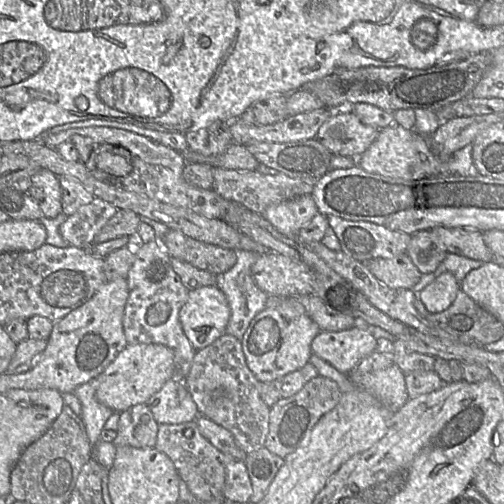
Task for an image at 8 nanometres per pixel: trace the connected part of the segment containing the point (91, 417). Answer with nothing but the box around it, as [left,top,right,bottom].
[73,377,114,456]

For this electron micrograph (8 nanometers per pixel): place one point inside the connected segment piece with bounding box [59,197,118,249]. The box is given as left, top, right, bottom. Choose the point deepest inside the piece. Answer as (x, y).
(79, 229)

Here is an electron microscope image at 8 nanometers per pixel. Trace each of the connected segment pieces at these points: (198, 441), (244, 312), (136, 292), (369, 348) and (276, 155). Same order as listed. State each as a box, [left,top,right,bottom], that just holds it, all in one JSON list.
[[154,420,225,501],[215,250,269,339],[123,239,196,378],[311,325,377,374],[246,139,332,182]]

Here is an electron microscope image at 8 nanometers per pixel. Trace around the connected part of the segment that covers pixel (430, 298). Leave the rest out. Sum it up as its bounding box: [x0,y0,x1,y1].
[418,272,460,313]

